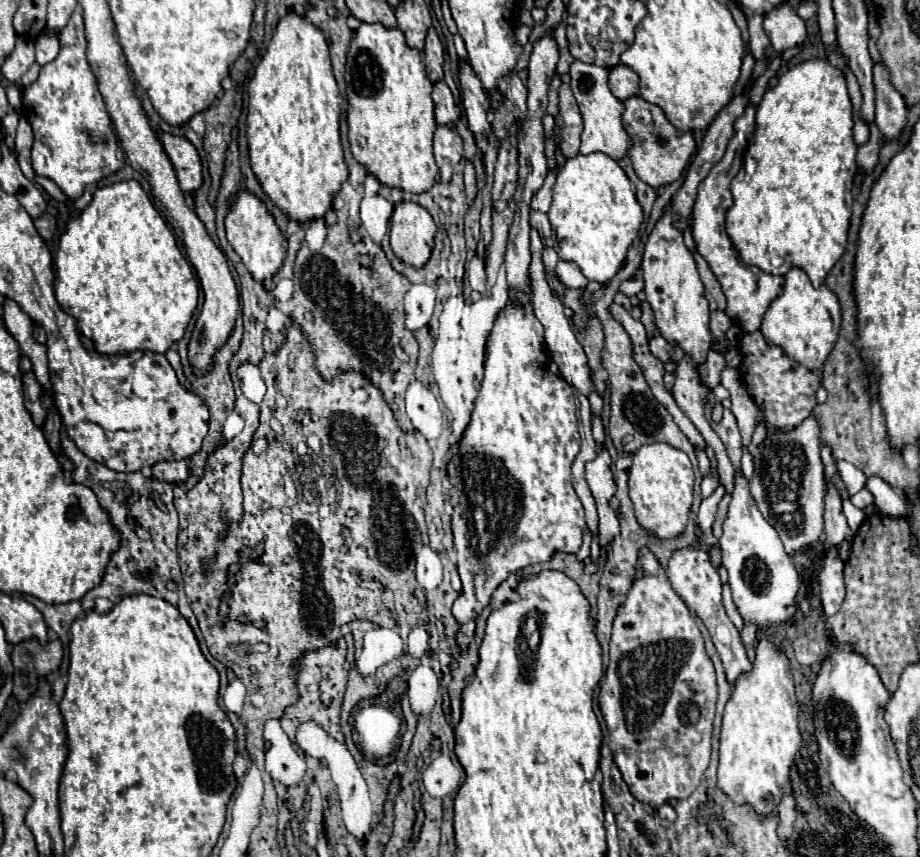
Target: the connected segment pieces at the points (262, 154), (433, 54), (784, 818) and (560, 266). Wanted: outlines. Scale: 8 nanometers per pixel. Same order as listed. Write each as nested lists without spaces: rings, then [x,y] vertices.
[[[287,13],[275,27],[273,39],[255,75],[249,83],[249,115],[247,115],[247,143],[251,169],[261,183],[265,195],[279,207],[287,219],[297,223],[323,219],[331,209],[335,193],[347,181],[347,165],[343,161],[343,147],[339,137],[341,95],[333,77],[329,49],[325,35],[297,13]]]
[[[431,27],[425,39],[425,71],[427,71],[427,79],[435,85],[437,81],[443,79],[443,45],[435,33],[435,29]]]
[[[785,793],[781,807],[779,807],[779,827],[777,827],[777,833],[781,839],[791,837],[793,823],[795,823],[795,801],[793,801],[791,793]]]
[[[559,261],[557,263],[557,277],[569,289],[585,289],[585,285],[589,283],[585,279],[585,275],[581,273],[581,269],[577,269],[577,265],[573,265],[571,261]]]

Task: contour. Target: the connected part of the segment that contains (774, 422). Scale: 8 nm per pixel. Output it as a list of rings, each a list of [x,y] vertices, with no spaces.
[[[761,331],[745,333],[739,345],[739,353],[743,357],[739,373],[759,409],[757,421],[765,421],[767,429],[773,431],[791,431],[813,413],[813,407],[817,405],[815,391],[821,387],[821,379],[817,377],[817,373],[805,369],[803,365],[797,365],[797,361],[793,361],[791,357],[785,357],[783,349],[777,349],[777,345],[769,345],[765,337],[761,337]]]

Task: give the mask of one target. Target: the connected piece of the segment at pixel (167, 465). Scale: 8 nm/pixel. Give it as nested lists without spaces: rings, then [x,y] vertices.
[[[157,461],[153,465],[153,477],[159,481],[167,481],[179,485],[187,479],[189,469],[186,461]]]

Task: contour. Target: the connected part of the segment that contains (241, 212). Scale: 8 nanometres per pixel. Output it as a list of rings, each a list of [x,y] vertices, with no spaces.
[[[241,189],[235,197],[233,209],[229,211],[229,215],[225,219],[225,227],[227,227],[227,241],[237,251],[237,255],[241,257],[243,265],[253,275],[253,279],[257,283],[271,281],[283,265],[283,259],[287,253],[287,241],[281,235],[279,227],[275,225],[273,217],[269,215],[267,207],[263,205],[263,201],[259,201],[257,197],[253,197],[245,189]]]

